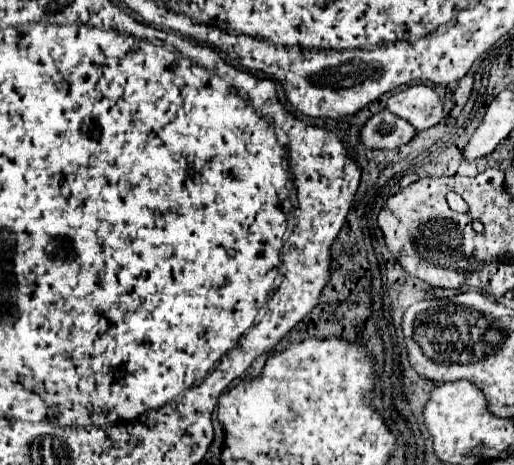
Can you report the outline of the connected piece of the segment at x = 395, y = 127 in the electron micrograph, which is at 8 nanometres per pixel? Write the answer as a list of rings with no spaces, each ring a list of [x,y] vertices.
[[[388,110],[374,114],[360,132],[366,148],[398,148],[416,136],[416,128]]]

